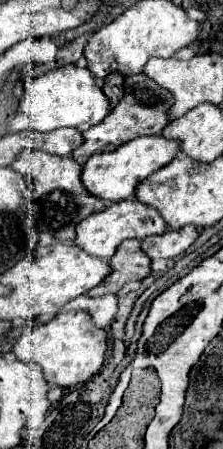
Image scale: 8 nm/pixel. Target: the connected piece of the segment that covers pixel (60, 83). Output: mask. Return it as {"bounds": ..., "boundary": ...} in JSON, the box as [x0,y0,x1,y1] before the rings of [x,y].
{"bounds":[19,65,111,131],"boundary":[[[67,65],[37,79],[27,79],[23,82],[23,101],[19,111],[29,117],[29,123],[35,131],[55,131],[59,127],[75,127],[79,131],[89,129],[105,119],[111,111],[111,103],[95,83],[95,77],[89,69],[81,69],[77,65]]]}

